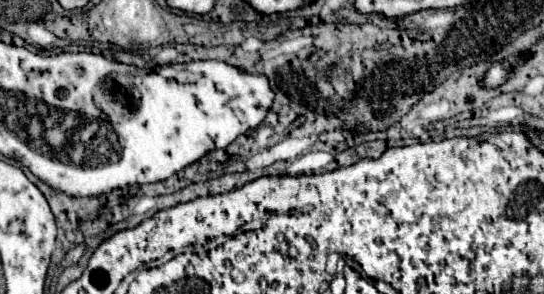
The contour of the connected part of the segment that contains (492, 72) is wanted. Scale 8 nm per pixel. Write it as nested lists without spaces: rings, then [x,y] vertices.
[[[510,63],[492,65],[492,67],[488,69],[488,73],[484,75],[484,85],[486,85],[486,87],[498,87],[500,83],[506,81],[508,71],[510,71]]]

